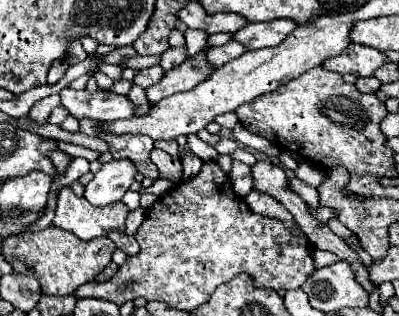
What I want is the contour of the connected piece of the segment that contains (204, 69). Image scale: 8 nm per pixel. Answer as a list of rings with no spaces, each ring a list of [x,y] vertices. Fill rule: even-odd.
[[[206,49],[200,51],[194,57],[188,57],[182,65],[174,67],[172,71],[168,71],[156,85],[152,85],[150,89],[146,89],[148,101],[158,103],[174,93],[180,91],[190,91],[192,87],[196,87],[198,83],[202,83],[204,79],[208,79],[216,69],[212,67],[212,63],[206,59]]]

